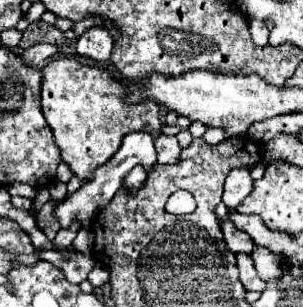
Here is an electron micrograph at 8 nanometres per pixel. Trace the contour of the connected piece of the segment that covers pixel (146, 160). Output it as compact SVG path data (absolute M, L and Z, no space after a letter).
M131 133L123 139L121 149L105 163L101 165L91 181L85 181L79 191L75 191L73 195L67 195L65 201L55 209L55 215L59 217L61 227L69 227L73 221L81 221L83 227L89 227L91 221L97 217L97 211L101 211L101 207L107 207L109 201L113 199L113 195L119 191L123 177L135 167L135 165L143 165L145 171L151 171L153 165L157 163L157 155L155 155L155 147L153 147L153 137L149 133Z

